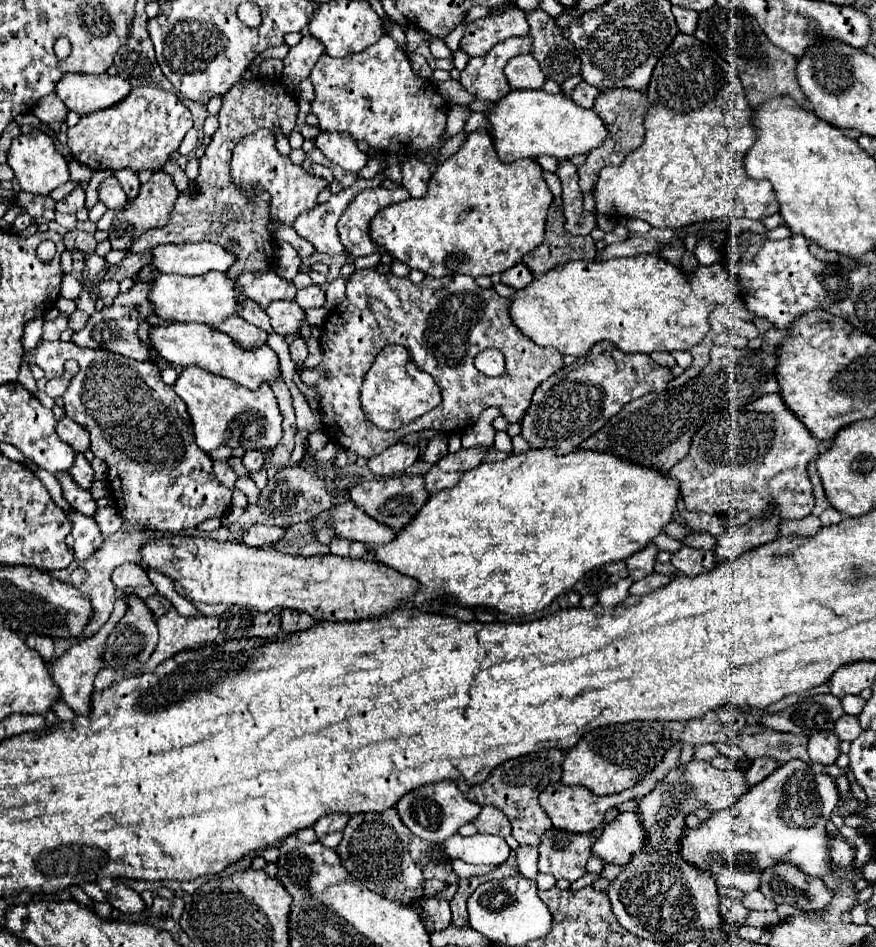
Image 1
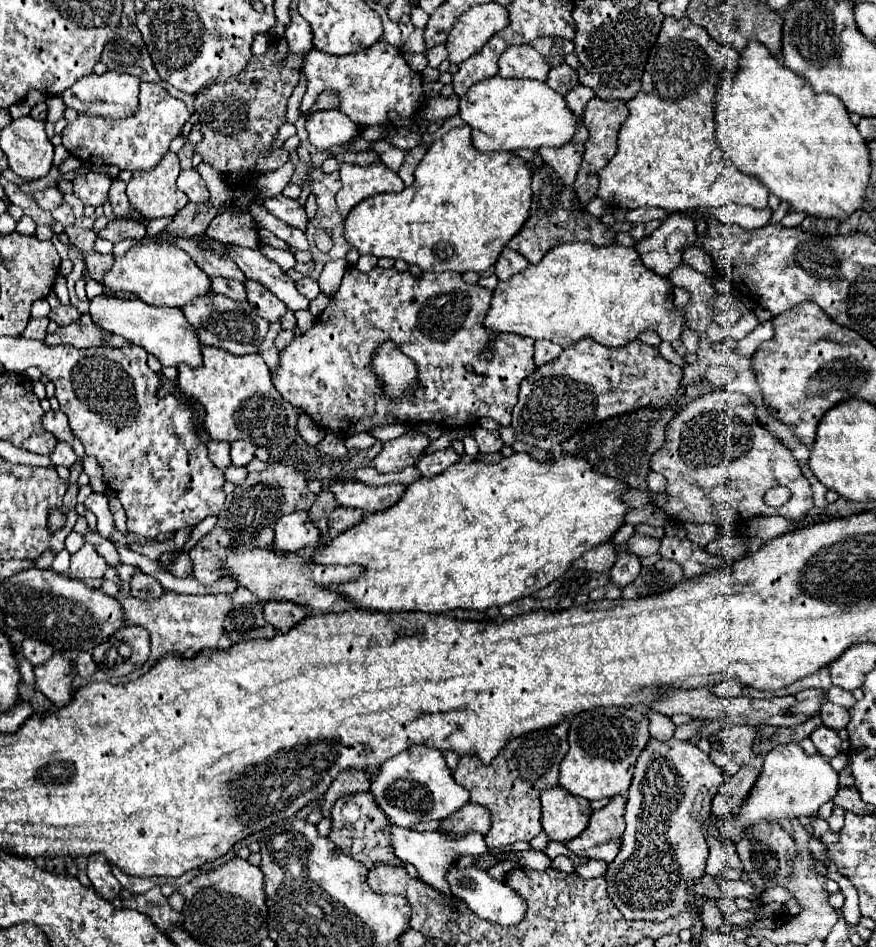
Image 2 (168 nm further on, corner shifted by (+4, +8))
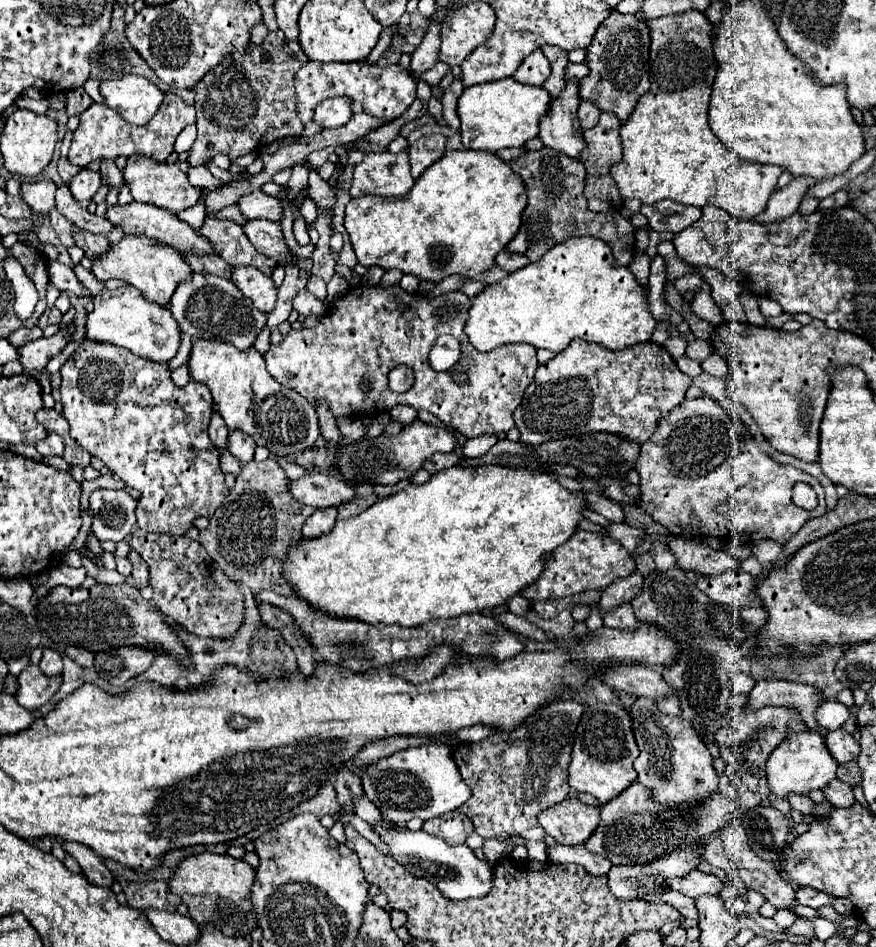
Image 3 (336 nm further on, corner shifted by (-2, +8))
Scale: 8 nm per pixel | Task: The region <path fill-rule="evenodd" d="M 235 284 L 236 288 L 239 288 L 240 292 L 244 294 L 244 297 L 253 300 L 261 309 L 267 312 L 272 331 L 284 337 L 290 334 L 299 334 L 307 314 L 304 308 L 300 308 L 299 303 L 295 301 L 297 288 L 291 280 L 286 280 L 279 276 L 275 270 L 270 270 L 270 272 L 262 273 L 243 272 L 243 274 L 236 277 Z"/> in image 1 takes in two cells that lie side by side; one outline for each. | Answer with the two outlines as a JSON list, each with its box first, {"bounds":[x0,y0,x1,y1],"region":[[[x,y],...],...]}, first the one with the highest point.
[{"bounds":[235,270,297,310],"region":[[[275,270],[262,273],[243,272],[236,277],[235,284],[244,297],[256,302],[263,310],[276,301],[295,300],[297,294],[295,284],[279,276]]]},{"bounds":[266,301,307,336],"region":[[[276,301],[266,308],[272,331],[280,336],[299,334],[303,322],[307,318],[304,308],[297,301]]]}]

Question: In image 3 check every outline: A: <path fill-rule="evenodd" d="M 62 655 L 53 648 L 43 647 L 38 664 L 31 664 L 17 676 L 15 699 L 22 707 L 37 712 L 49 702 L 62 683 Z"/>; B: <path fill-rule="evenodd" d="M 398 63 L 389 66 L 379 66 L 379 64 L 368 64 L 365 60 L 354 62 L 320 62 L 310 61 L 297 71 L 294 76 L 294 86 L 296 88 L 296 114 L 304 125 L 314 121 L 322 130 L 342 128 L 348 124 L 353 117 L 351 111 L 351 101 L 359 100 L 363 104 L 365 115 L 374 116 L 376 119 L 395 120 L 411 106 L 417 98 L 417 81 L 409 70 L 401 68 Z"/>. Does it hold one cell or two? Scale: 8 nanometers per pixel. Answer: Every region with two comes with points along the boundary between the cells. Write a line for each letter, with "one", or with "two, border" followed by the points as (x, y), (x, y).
A: two, border (38, 664), (38, 667), (46, 675), (61, 675)
B: two, border (352, 99), (347, 96), (333, 96), (323, 99), (313, 110), (313, 120)

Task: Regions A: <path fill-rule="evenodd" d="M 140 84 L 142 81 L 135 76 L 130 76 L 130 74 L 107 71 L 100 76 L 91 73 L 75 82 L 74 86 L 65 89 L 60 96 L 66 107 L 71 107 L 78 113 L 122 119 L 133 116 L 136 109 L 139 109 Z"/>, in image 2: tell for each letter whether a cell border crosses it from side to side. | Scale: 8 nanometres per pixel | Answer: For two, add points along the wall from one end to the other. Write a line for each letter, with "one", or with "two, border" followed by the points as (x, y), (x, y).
A: one

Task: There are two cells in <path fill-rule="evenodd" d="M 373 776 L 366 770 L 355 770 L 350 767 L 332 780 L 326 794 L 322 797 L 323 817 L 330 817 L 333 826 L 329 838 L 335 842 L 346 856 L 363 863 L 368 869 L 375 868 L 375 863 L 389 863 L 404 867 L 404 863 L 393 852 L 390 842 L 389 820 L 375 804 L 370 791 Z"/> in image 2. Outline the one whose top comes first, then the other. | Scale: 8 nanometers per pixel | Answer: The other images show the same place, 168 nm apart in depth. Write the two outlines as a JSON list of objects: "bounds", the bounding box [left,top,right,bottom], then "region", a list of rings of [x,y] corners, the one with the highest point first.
[{"bounds":[320,767,373,817],"region":[[[352,767],[339,772],[339,775],[332,780],[332,784],[322,797],[322,809],[320,809],[322,816],[330,817],[333,803],[341,796],[370,791],[372,778],[373,776],[368,771],[355,770]]]},{"bounds":[328,791,405,869],"region":[[[371,791],[341,796],[333,803],[330,818],[333,826],[328,837],[346,856],[363,863],[368,869],[375,868],[375,863],[404,867],[405,864],[393,852],[390,842],[390,822],[379,805],[375,804]]]}]

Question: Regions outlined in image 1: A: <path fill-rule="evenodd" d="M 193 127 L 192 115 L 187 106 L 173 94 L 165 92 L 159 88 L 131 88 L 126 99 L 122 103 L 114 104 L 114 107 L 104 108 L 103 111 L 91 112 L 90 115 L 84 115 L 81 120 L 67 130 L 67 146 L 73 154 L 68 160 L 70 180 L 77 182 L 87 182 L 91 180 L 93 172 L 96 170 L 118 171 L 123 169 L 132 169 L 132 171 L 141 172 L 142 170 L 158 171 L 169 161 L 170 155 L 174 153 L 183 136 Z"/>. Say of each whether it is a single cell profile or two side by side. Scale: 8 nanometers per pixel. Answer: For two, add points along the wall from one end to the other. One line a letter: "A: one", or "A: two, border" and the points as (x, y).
A: two, border (71, 158), (77, 159), (93, 171)

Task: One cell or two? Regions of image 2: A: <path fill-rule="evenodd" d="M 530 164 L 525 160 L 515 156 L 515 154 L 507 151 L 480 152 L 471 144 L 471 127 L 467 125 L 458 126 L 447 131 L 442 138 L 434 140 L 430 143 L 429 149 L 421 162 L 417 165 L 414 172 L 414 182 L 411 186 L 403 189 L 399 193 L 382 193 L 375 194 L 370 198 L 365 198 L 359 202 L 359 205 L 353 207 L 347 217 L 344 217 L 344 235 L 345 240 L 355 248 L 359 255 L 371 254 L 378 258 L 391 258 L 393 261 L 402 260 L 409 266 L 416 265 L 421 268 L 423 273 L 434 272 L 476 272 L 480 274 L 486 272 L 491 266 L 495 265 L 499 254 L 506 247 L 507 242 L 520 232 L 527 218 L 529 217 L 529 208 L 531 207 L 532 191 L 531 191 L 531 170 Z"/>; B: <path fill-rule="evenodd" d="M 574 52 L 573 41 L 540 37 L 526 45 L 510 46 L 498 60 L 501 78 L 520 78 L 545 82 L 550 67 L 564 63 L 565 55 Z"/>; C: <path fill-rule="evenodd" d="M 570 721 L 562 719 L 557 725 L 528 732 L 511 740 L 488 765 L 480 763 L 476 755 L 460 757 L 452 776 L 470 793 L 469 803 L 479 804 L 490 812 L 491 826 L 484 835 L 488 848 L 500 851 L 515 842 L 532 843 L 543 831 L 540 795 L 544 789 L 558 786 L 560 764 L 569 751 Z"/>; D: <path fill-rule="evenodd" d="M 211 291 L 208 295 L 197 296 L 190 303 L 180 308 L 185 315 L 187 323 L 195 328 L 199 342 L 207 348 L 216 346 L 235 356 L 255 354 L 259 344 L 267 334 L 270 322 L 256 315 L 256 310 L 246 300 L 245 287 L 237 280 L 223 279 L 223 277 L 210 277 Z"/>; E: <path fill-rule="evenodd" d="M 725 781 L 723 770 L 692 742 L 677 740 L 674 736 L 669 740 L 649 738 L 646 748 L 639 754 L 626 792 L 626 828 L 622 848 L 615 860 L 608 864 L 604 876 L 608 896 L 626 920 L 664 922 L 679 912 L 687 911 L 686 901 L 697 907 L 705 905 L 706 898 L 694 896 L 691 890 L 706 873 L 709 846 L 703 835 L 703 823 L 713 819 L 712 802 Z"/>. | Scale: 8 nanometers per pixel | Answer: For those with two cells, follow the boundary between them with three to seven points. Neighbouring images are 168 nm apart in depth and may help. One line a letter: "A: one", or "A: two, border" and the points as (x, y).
A: one
B: two, border (529, 45), (532, 45), (542, 55), (549, 67)
C: one
D: two, border (211, 291), (227, 295), (236, 300), (245, 300)
E: one

